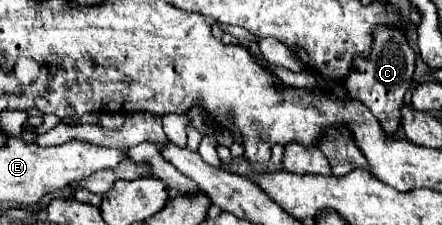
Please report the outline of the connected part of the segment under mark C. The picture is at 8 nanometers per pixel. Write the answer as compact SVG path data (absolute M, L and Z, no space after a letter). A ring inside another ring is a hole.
M380 26L374 32L370 56L368 58L354 56L350 74L344 82L348 94L352 98L358 98L362 104L366 104L390 136L394 136L398 132L398 124L400 124L398 110L404 102L406 90L412 86L414 68L416 68L416 52L412 50L412 46L408 42L406 32L400 28L392 28L392 26Z

